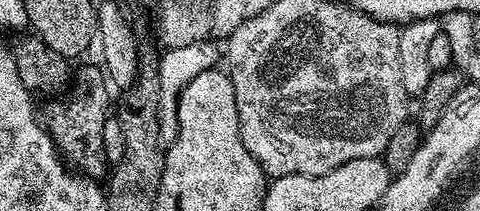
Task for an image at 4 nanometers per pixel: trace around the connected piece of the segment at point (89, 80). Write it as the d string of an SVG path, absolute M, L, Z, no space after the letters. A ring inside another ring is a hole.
M86 68L77 73L78 89L70 100L70 105L54 104L44 112L46 131L58 147L58 154L73 171L89 176L91 180L101 181L108 172L108 161L104 154L104 122L108 119L106 107L110 104L110 96L106 93L108 80L101 71Z

